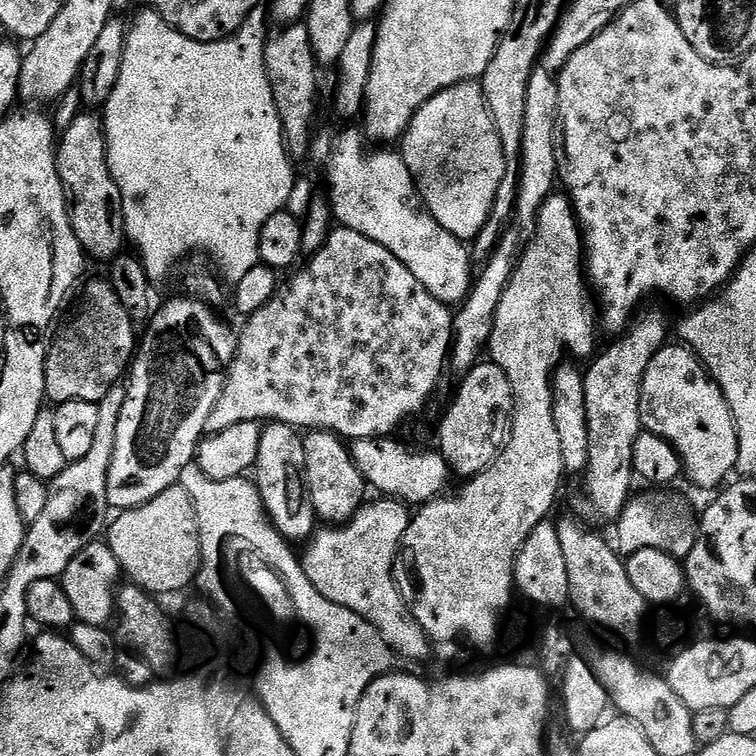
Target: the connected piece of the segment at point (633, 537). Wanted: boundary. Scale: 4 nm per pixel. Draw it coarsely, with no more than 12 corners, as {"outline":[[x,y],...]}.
{"outline":[[656,488],[630,496],[617,551],[686,560],[699,536],[689,502]]}

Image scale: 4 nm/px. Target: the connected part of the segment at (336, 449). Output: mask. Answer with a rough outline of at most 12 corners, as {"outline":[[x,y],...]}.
{"outline":[[334,432],[304,436],[310,498],[324,522],[347,522],[366,481]]}

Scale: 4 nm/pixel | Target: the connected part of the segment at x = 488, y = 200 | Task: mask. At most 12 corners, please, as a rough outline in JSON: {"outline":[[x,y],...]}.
{"outline":[[479,83],[434,94],[402,155],[433,218],[475,241],[502,186]]}

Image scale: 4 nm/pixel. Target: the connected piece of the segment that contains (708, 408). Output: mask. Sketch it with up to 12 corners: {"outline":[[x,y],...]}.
{"outline":[[692,349],[642,378],[640,423],[700,488],[738,465],[736,419]]}

